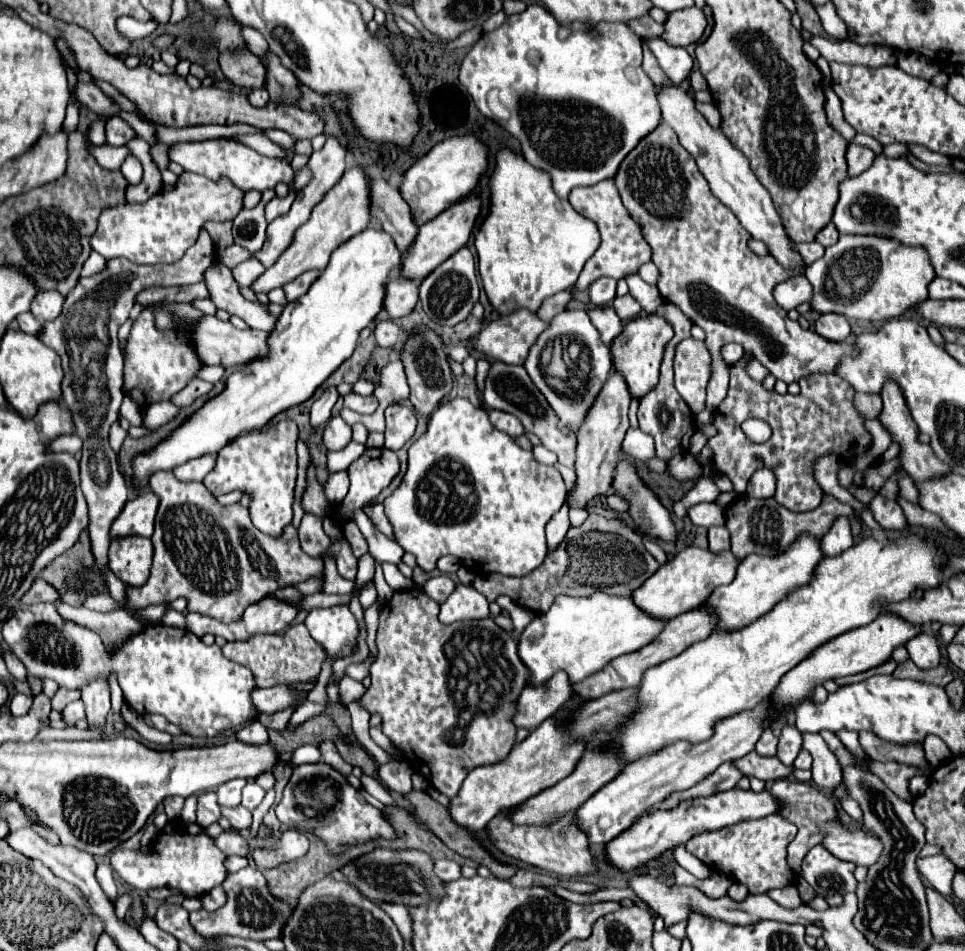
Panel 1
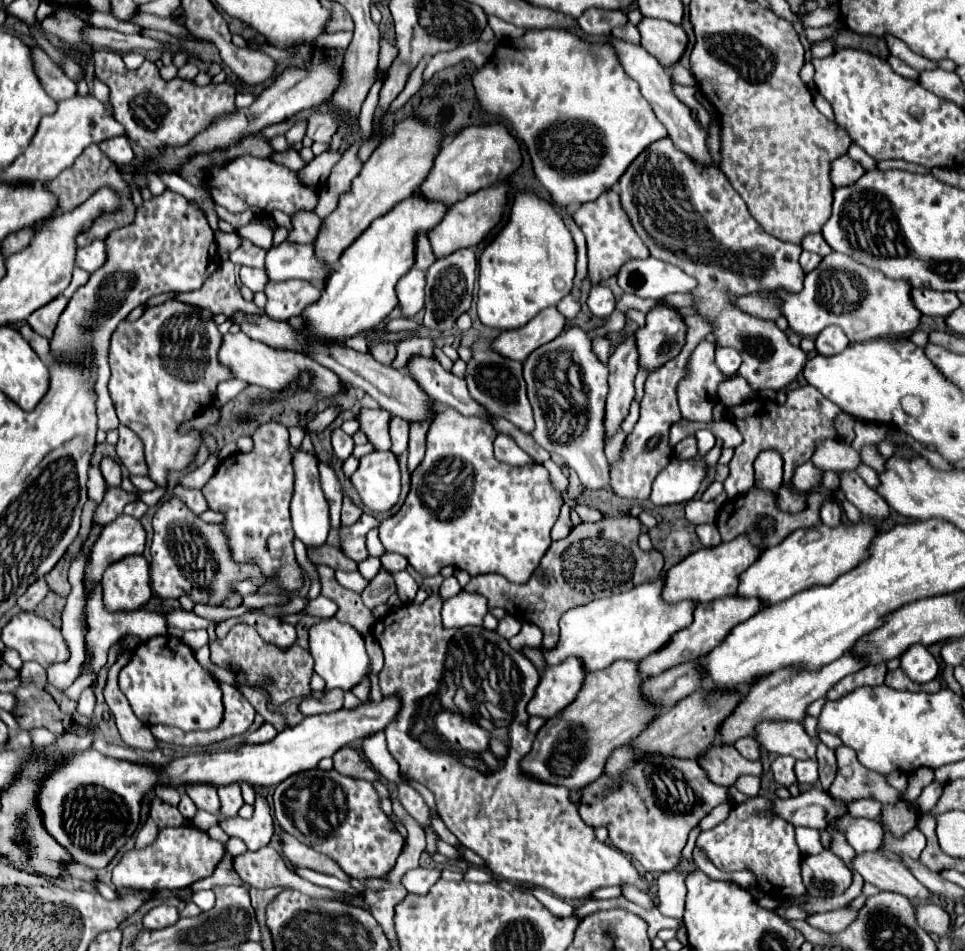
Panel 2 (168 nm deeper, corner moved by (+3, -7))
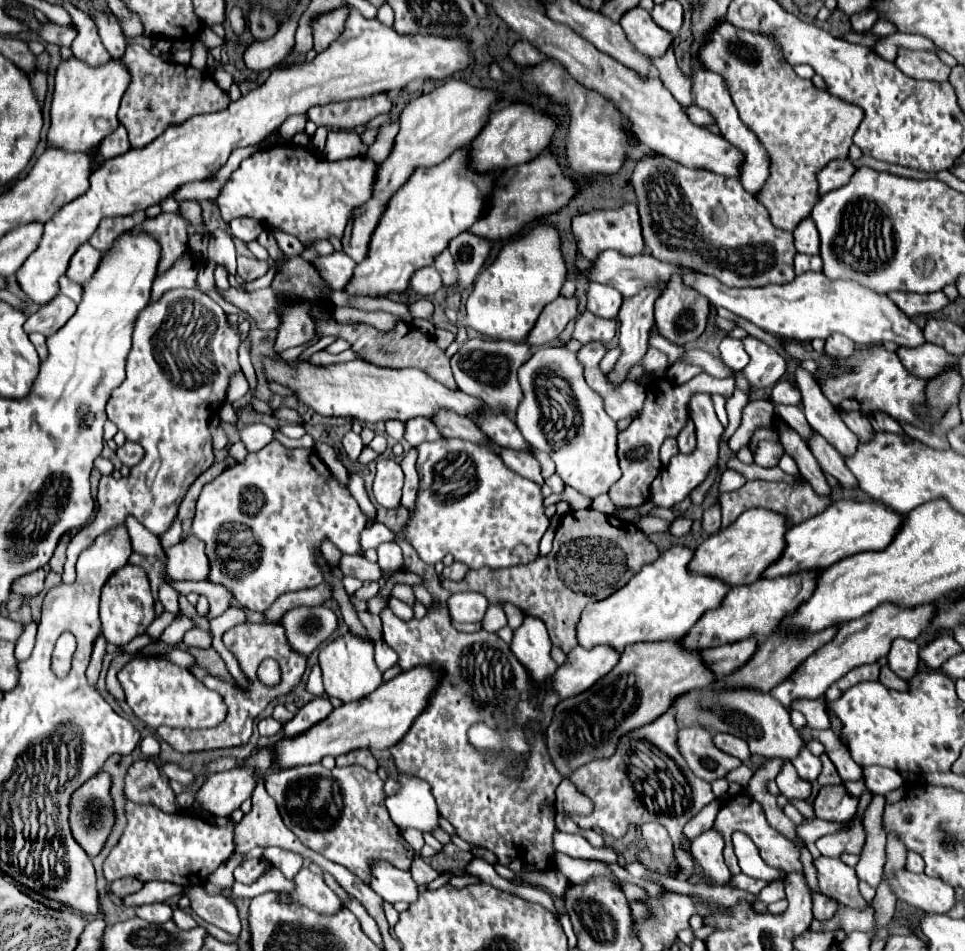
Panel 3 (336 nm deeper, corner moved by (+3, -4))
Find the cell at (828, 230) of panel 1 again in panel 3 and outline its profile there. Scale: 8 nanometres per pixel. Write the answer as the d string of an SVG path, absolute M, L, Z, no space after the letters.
M805 217L793 231L795 249L805 255L819 255L819 233L811 217Z

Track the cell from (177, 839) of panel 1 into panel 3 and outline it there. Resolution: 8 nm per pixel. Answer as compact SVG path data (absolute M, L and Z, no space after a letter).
M125 799L125 815L127 827L119 843L113 847L113 851L107 855L103 863L103 875L109 883L129 875L143 883L157 879L181 887L199 885L235 851L235 823L215 825L187 811L163 813L155 805L133 803L131 799Z

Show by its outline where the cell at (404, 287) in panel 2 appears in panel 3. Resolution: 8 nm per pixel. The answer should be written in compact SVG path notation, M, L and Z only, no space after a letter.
M433 267L419 269L419 271L413 275L413 281L409 283L409 289L415 291L417 295L423 295L423 297L437 293L441 287L443 287L441 275L439 275L437 269L433 269Z

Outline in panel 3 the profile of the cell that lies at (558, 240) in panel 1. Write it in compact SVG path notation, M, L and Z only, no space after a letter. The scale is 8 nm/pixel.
M537 223L533 229L529 229L529 233L509 241L501 249L497 259L477 277L469 297L465 301L465 311L467 311L465 313L465 325L475 329L477 333L489 337L489 339L525 343L525 339L527 339L529 331L533 329L533 325L537 323L537 317L541 315L543 307L559 297L561 285L565 281L565 273L567 273L567 267L565 267L561 249L559 249L559 233L557 233L557 229Z

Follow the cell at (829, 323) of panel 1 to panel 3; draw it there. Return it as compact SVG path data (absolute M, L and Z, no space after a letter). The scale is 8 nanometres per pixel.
M833 333L833 337L829 337L825 341L825 353L831 357L839 357L839 359L849 359L855 353L855 343L849 341L847 337Z

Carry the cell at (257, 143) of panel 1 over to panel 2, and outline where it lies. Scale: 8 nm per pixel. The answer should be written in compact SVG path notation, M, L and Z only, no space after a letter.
M287 150L287 152L273 152L269 158L271 158L271 160L275 160L275 164L285 164L285 168L289 168L289 170L299 170L299 168L303 168L303 166L305 166L305 164L303 164L303 160L299 158L299 154L297 154L295 150Z

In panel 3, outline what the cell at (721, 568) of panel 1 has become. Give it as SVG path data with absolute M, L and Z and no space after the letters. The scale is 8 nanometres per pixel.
M753 507L737 517L729 527L721 527L717 535L705 539L689 563L693 573L711 575L723 579L729 585L749 585L761 579L761 573L777 561L785 549L785 533L787 533L787 517L775 511L767 511L763 507Z

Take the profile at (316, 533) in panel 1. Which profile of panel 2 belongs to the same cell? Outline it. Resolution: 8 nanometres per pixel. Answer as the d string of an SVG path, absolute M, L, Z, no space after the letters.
M323 544L321 548L307 548L307 556L313 564L325 564L333 570L357 570L357 562L347 558L339 548L333 548L329 544Z

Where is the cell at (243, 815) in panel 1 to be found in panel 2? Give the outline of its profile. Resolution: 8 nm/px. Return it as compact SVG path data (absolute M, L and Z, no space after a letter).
M195 784L195 786L185 786L185 792L189 794L189 798L195 802L195 806L199 810L205 810L209 814L221 812L217 788L209 786L209 784Z

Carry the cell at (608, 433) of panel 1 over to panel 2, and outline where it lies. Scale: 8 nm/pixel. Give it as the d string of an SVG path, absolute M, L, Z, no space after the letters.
M633 336L627 338L609 358L609 394L605 406L605 440L621 430L621 422L629 414L635 390L633 380L637 374L637 350Z

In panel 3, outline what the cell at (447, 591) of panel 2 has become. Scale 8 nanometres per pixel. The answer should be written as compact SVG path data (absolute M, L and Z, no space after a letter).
M453 563L453 565L449 565L449 567L445 567L443 569L443 577L447 577L447 579L453 579L453 581L459 581L465 573L469 571L469 567L465 567L465 565L461 565L461 563Z

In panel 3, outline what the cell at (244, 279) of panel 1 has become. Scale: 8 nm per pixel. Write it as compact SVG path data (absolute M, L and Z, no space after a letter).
M237 257L237 275L243 281L255 281L267 273L269 265L259 259L249 259L249 257Z

